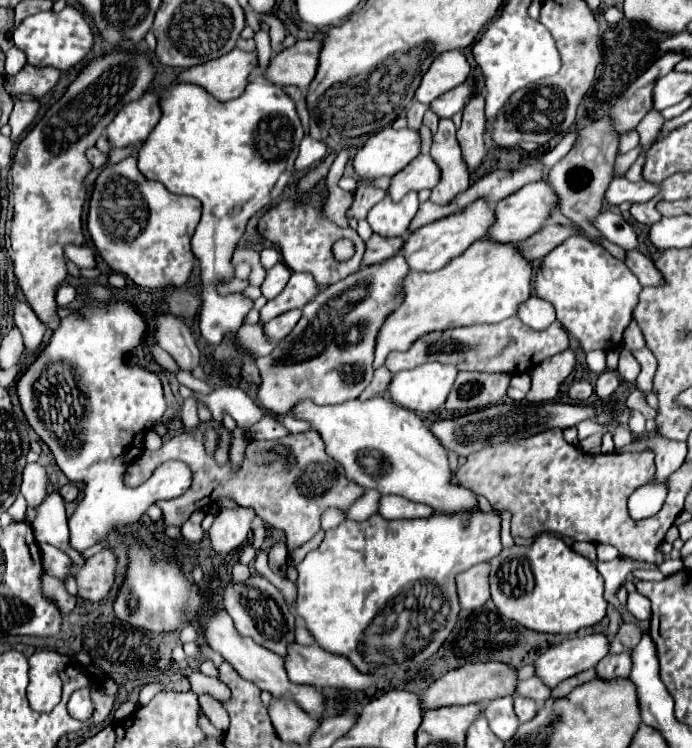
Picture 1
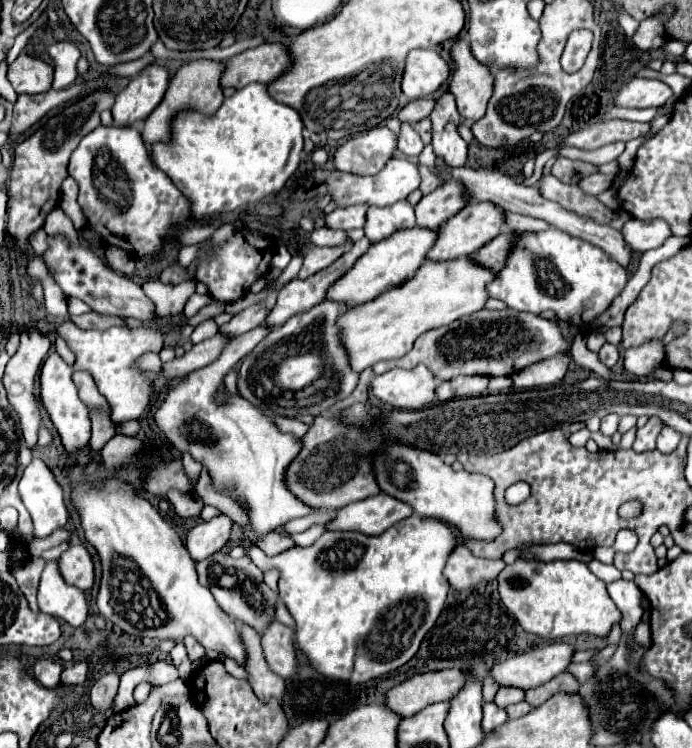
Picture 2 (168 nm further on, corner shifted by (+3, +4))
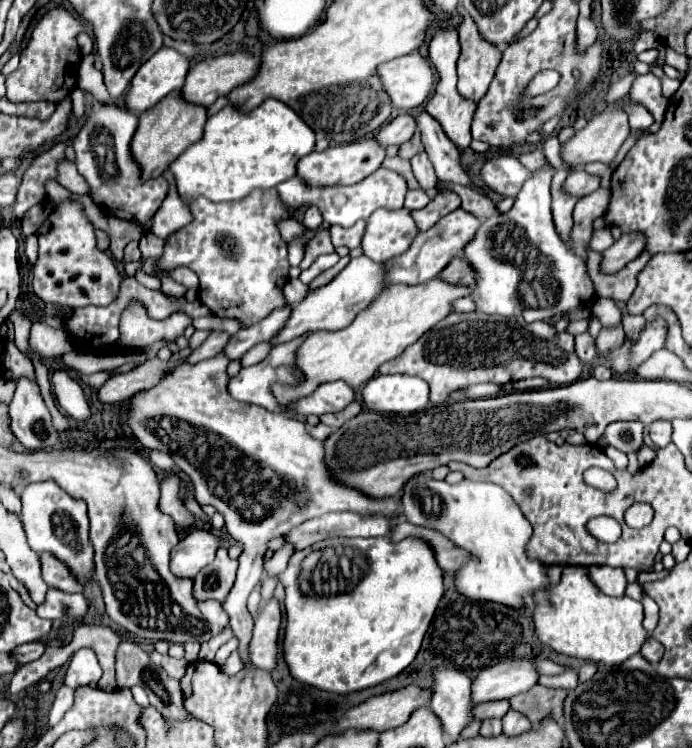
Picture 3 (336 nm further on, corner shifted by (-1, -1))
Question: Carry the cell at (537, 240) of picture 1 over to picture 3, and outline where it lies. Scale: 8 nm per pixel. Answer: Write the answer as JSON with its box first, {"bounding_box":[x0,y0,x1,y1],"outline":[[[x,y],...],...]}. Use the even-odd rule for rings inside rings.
{"bounding_box":[440,257,476,285],"outline":[[[454,257],[444,273],[440,273],[440,277],[454,285],[474,285],[476,271],[472,269],[472,265],[468,265],[468,261],[464,261],[464,257]]]}

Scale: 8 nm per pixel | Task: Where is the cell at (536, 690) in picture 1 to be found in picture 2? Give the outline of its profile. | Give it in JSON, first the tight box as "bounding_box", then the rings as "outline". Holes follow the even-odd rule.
{"bounding_box":[494,688,524,708],"outline":[[[500,688],[494,696],[494,702],[500,708],[506,708],[508,704],[516,704],[522,700],[524,700],[524,690],[520,690],[520,688]]]}

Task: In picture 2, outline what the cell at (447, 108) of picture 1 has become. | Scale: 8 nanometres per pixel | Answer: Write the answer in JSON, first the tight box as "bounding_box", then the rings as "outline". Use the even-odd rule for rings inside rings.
{"bounding_box":[398,98,434,124],"outline":[[[420,98],[420,100],[412,100],[408,102],[400,112],[398,112],[398,120],[400,122],[408,122],[414,124],[422,118],[426,118],[434,108],[434,100],[432,98]]]}

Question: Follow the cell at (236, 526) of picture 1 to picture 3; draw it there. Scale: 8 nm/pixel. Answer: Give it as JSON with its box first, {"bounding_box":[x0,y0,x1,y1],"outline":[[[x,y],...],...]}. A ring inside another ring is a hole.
{"bounding_box":[170,529,220,577],"outline":[[[204,529],[190,531],[178,545],[172,549],[172,561],[170,569],[172,573],[180,577],[196,577],[196,573],[212,563],[212,557],[216,555],[220,547],[220,541],[214,533]]]}

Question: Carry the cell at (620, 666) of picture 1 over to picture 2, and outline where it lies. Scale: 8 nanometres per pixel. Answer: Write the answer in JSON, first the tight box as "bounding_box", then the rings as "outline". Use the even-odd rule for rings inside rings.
{"bounding_box":[566,662,596,684],"outline":[[[582,662],[582,664],[570,664],[568,668],[566,668],[566,672],[570,672],[572,676],[576,676],[576,680],[582,684],[584,680],[588,680],[590,676],[592,676],[592,672],[596,670],[596,666],[594,664],[590,664],[590,662]]]}

